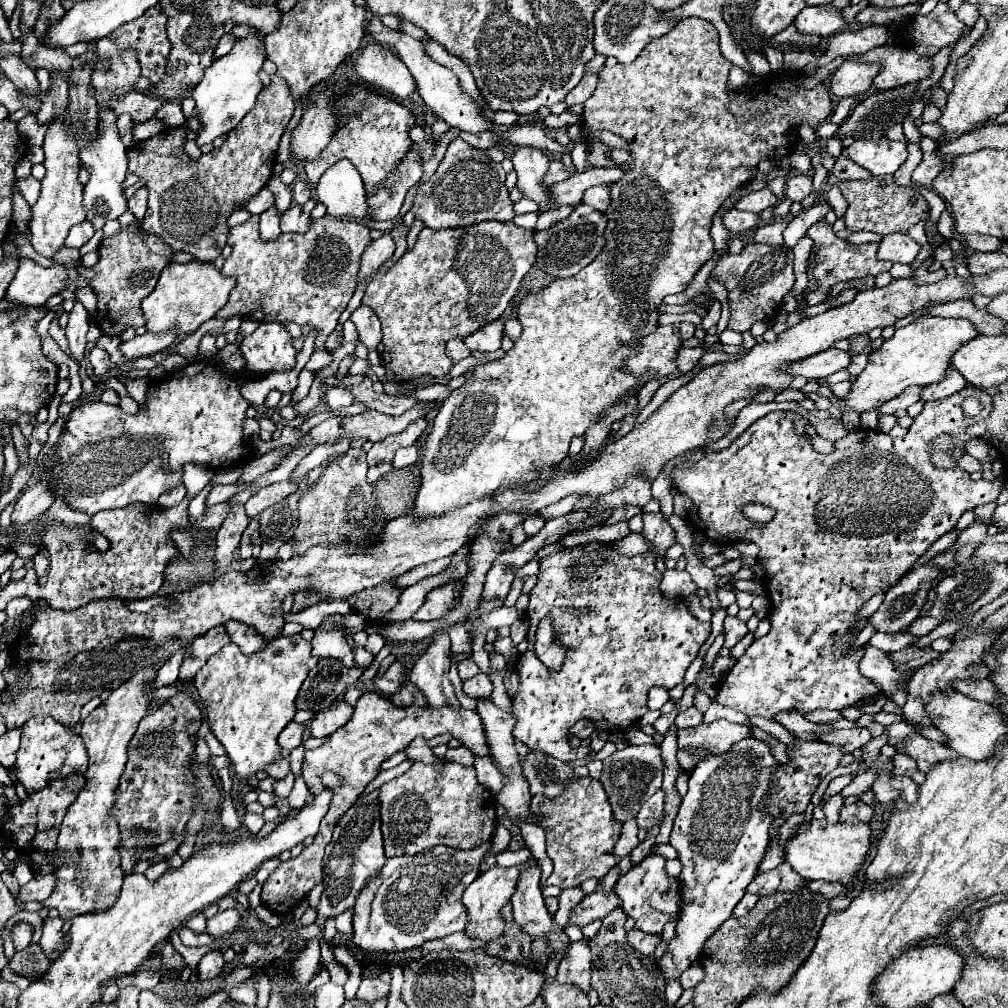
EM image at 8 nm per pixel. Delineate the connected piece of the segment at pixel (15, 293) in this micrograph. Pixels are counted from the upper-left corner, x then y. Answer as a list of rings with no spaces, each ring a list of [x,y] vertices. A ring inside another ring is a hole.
[[[20,259],[18,271],[6,289],[6,299],[18,305],[44,305],[48,297],[66,287],[66,281],[64,265],[46,269],[32,259]]]

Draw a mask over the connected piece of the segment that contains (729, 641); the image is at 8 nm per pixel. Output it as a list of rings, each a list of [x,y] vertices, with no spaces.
[[[728,615],[726,621],[724,621],[724,635],[726,635],[724,647],[726,647],[726,649],[732,649],[746,633],[748,633],[746,623],[740,621],[738,617],[730,617],[730,615]]]

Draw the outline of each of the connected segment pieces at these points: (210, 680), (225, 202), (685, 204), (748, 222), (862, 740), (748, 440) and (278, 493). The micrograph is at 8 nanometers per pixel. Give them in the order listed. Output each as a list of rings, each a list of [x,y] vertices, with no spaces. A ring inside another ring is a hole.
[[[302,635],[278,637],[278,641],[270,641],[266,649],[254,655],[244,655],[230,643],[214,653],[196,673],[194,685],[208,709],[210,731],[226,749],[232,771],[240,783],[282,759],[278,735],[296,715],[298,691],[308,671],[318,663],[318,659],[310,655],[310,649],[310,643],[304,641]]]
[[[278,75],[272,77],[270,85],[264,85],[256,105],[250,109],[248,117],[240,121],[232,133],[228,133],[222,147],[198,161],[192,161],[184,151],[186,127],[166,127],[164,133],[132,145],[128,155],[128,173],[138,175],[148,189],[148,211],[142,219],[142,227],[150,233],[160,235],[174,251],[184,251],[194,255],[198,261],[214,261],[228,237],[226,219],[234,209],[266,187],[272,167],[276,161],[276,149],[282,133],[286,131],[294,113],[294,99],[288,83]],[[178,185],[178,191],[166,193]]]
[[[689,17],[679,21],[666,35],[662,35],[660,39],[650,41],[642,53],[638,55],[638,59],[630,65],[624,63],[616,63],[614,67],[604,67],[602,73],[598,73],[598,85],[592,93],[592,97],[584,103],[584,125],[590,133],[600,131],[600,129],[608,129],[614,131],[616,135],[624,137],[630,141],[630,155],[634,157],[634,163],[624,167],[628,173],[624,175],[624,181],[616,181],[612,185],[612,209],[606,211],[608,217],[608,233],[606,233],[606,241],[608,245],[604,247],[604,253],[592,261],[592,265],[584,267],[580,273],[576,273],[574,277],[568,279],[558,279],[558,285],[550,283],[544,291],[536,293],[536,295],[526,295],[520,301],[518,307],[518,319],[522,323],[522,335],[518,341],[514,341],[514,347],[502,357],[496,359],[488,365],[476,367],[476,375],[472,379],[468,379],[460,389],[456,389],[438,409],[438,415],[434,417],[432,429],[424,441],[424,451],[422,451],[422,467],[420,467],[420,489],[412,507],[412,513],[416,517],[428,517],[428,515],[440,515],[440,513],[448,513],[452,509],[464,507],[476,499],[484,499],[484,497],[492,497],[502,489],[508,487],[526,487],[530,481],[536,479],[536,469],[550,465],[554,467],[556,463],[560,463],[566,455],[568,455],[568,447],[570,441],[574,437],[580,437],[596,419],[598,415],[604,411],[606,405],[612,405],[616,399],[624,397],[630,389],[642,385],[644,381],[640,381],[640,377],[632,377],[628,373],[624,373],[622,361],[634,353],[632,347],[622,347],[622,343],[628,341],[636,341],[648,333],[652,333],[652,329],[656,329],[656,321],[658,321],[658,305],[662,303],[662,299],[666,295],[672,293],[680,293],[688,287],[688,283],[692,281],[692,277],[696,275],[696,271],[714,255],[714,243],[710,237],[710,227],[712,227],[712,217],[714,213],[720,209],[720,205],[744,183],[748,183],[752,179],[752,175],[748,173],[750,169],[754,169],[758,165],[758,161],[762,157],[774,159],[774,157],[782,157],[792,153],[792,149],[796,147],[796,127],[810,123],[812,127],[816,127],[818,123],[822,123],[830,113],[832,113],[832,101],[830,101],[830,93],[826,91],[824,85],[814,87],[812,91],[806,89],[796,89],[792,83],[788,83],[792,77],[792,73],[786,73],[786,77],[782,77],[782,71],[778,73],[770,73],[768,79],[774,83],[764,83],[762,89],[758,89],[758,95],[736,95],[732,97],[728,87],[726,87],[726,79],[728,79],[728,71],[730,71],[732,63],[724,59],[724,55],[720,53],[720,45],[718,45],[718,31],[714,29],[712,23],[698,17]]]
[[[730,209],[724,213],[724,225],[726,229],[732,233],[732,235],[738,235],[738,233],[744,233],[752,227],[758,225],[758,215],[756,213],[750,213],[750,211],[738,211],[738,209]]]
[[[858,727],[858,729],[838,729],[836,733],[826,733],[820,737],[820,741],[828,741],[828,743],[838,743],[844,753],[852,753],[854,749],[864,747],[868,741],[872,739],[870,731],[866,727]]]
[[[966,385],[966,389],[962,389],[960,393],[954,393],[950,397],[944,397],[944,399],[936,399],[936,401],[928,401],[922,409],[922,413],[914,419],[912,427],[908,429],[906,437],[902,439],[894,439],[890,437],[888,433],[882,433],[878,429],[856,429],[856,431],[850,431],[844,439],[836,441],[834,443],[834,451],[824,455],[824,453],[818,453],[812,443],[810,443],[810,437],[814,433],[812,429],[812,423],[798,415],[798,413],[792,413],[792,411],[774,411],[774,413],[768,413],[766,417],[758,419],[756,423],[752,423],[736,441],[730,443],[730,447],[722,449],[722,451],[716,451],[716,453],[710,453],[706,449],[696,449],[692,451],[684,461],[680,461],[674,471],[670,473],[670,479],[674,483],[674,487],[688,495],[692,499],[692,507],[688,511],[688,521],[694,525],[696,531],[700,531],[702,535],[706,535],[706,539],[710,541],[716,541],[716,543],[734,543],[734,541],[752,541],[760,547],[760,553],[758,553],[758,565],[764,569],[764,585],[766,585],[766,591],[768,591],[768,597],[770,597],[770,625],[772,629],[768,631],[768,635],[760,637],[760,639],[754,639],[754,643],[748,647],[748,651],[736,661],[736,665],[724,675],[724,679],[720,681],[720,687],[718,687],[718,695],[716,695],[716,703],[720,705],[726,705],[726,707],[732,707],[732,709],[738,709],[742,713],[746,713],[748,717],[754,717],[754,715],[762,715],[762,717],[768,717],[772,719],[774,715],[782,713],[782,711],[800,711],[802,715],[808,715],[816,709],[846,709],[846,707],[854,707],[858,705],[862,699],[868,699],[868,697],[876,697],[880,693],[880,687],[876,683],[872,683],[868,677],[864,677],[860,673],[860,659],[864,657],[864,647],[858,647],[856,645],[856,637],[858,637],[858,631],[856,631],[856,623],[858,623],[858,613],[862,609],[862,605],[872,599],[874,595],[878,593],[886,593],[888,589],[892,589],[894,585],[898,585],[898,581],[916,565],[916,561],[930,549],[930,545],[940,539],[944,533],[948,533],[950,529],[956,527],[958,519],[962,517],[962,513],[966,509],[976,509],[980,503],[990,503],[990,501],[996,501],[998,493],[1000,493],[1000,483],[998,479],[988,483],[988,481],[972,481],[970,473],[964,471],[962,467],[952,467],[948,471],[944,469],[936,469],[930,459],[928,459],[928,447],[930,447],[930,441],[940,435],[940,433],[950,433],[954,435],[958,441],[954,445],[954,461],[960,461],[962,455],[966,453],[966,445],[970,441],[974,441],[976,437],[968,435],[966,433],[966,427],[986,419],[990,413],[992,413],[992,407],[994,407],[994,401],[992,397],[986,393],[986,391],[980,391],[972,385]],[[964,397],[978,397],[982,401],[982,411],[980,415],[976,417],[964,417],[962,409],[960,409],[960,403]],[[746,503],[760,503],[760,505],[766,505],[766,507],[772,507],[776,511],[774,519],[766,525],[756,525],[754,521],[750,521],[748,517],[744,517],[742,513],[742,505]]]
[[[282,481],[282,483],[274,483],[274,485],[268,485],[264,489],[260,489],[258,493],[254,493],[248,501],[246,501],[246,513],[248,517],[254,517],[258,513],[262,513],[266,507],[278,503],[280,499],[288,497],[292,491],[296,489],[296,485],[292,485],[290,481]]]

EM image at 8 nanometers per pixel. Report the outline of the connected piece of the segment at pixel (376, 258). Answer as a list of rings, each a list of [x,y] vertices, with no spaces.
[[[392,229],[384,231],[384,235],[376,241],[372,241],[360,259],[360,271],[358,271],[358,281],[366,279],[370,273],[374,273],[386,259],[390,259],[394,253],[394,239],[392,239]]]

